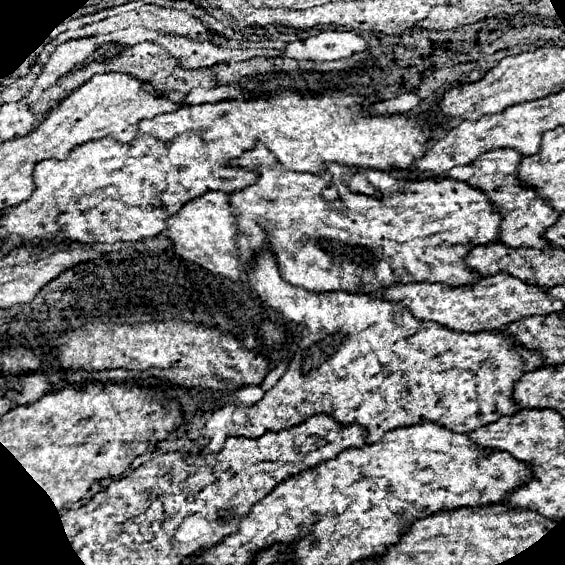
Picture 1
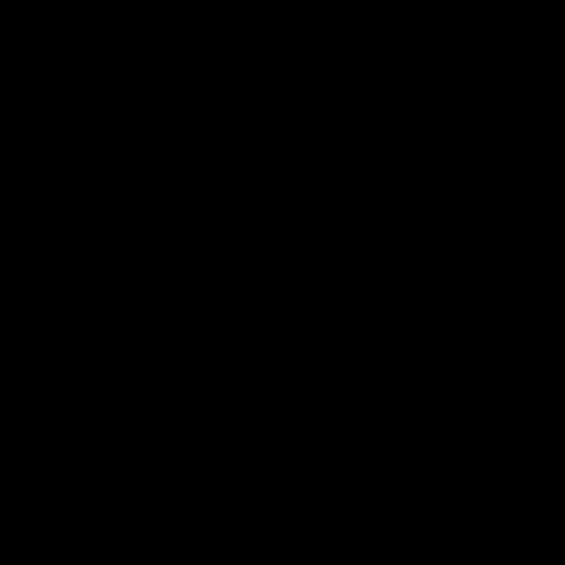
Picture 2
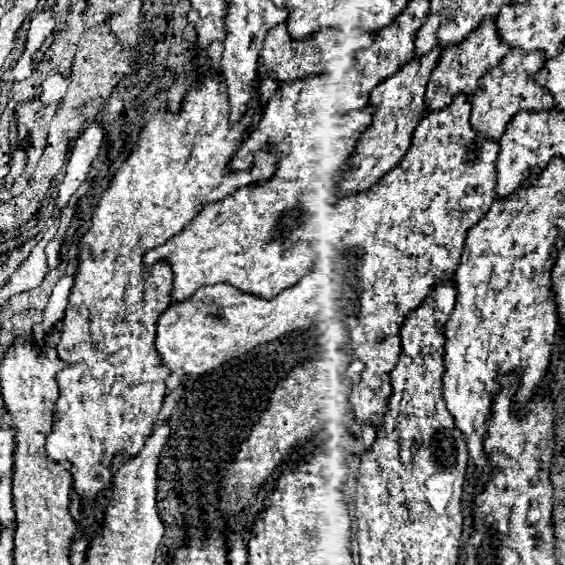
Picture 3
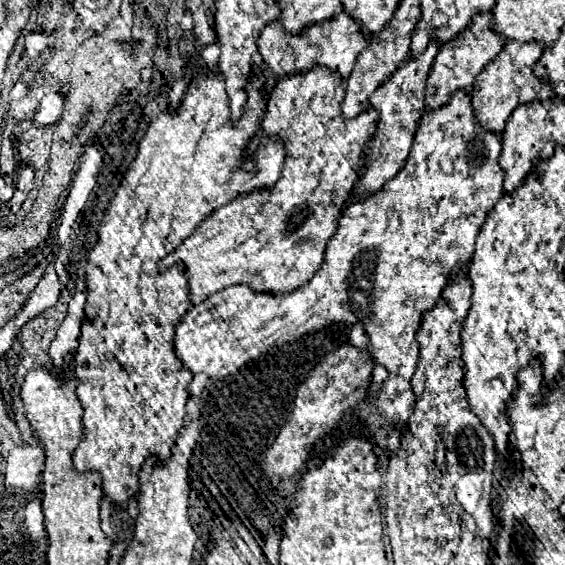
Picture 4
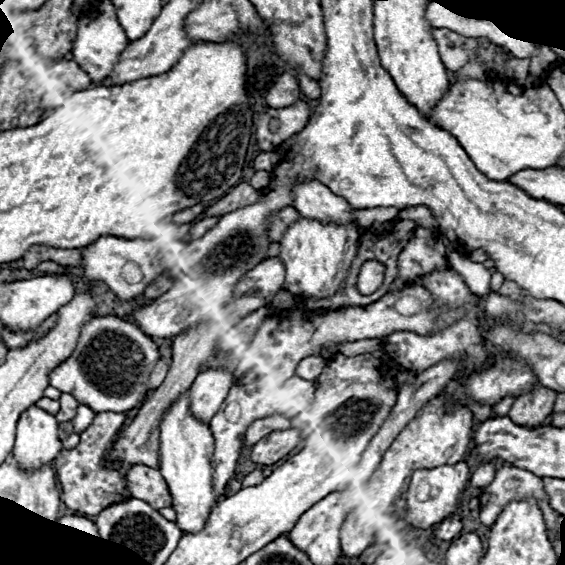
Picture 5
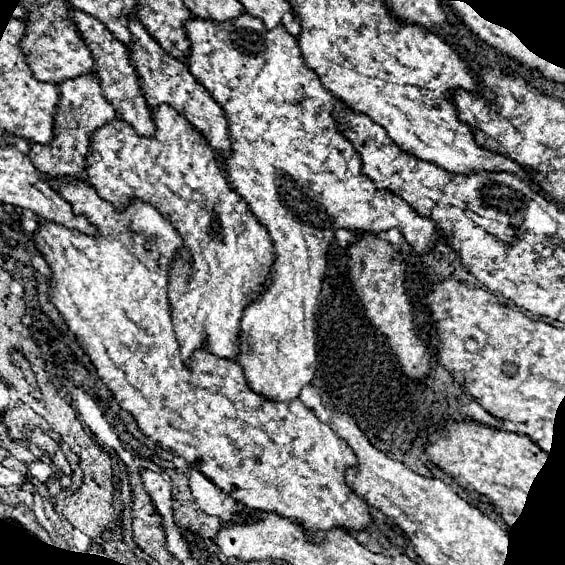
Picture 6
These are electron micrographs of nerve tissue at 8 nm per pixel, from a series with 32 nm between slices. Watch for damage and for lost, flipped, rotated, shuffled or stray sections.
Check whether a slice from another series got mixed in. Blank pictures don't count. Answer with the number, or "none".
5

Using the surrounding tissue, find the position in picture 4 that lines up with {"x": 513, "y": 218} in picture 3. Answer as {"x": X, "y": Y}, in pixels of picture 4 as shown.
{"x": 521, "y": 214}

